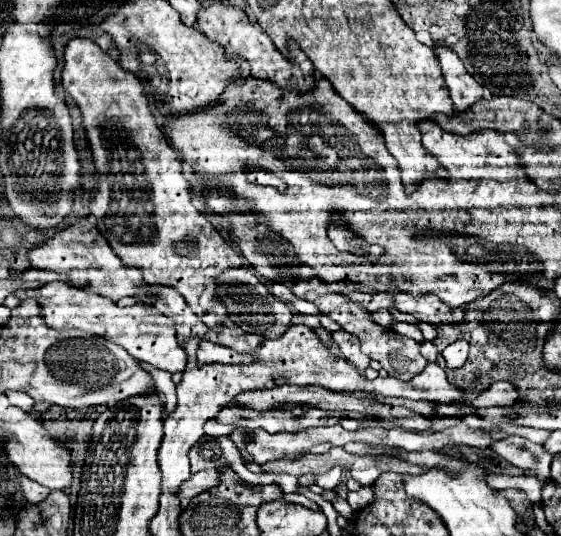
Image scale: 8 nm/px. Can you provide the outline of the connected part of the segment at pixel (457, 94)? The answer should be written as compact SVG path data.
M434 42L434 52L438 54L440 66L442 66L442 76L444 82L450 90L450 98L456 106L456 110L468 110L472 104L476 104L478 100L486 98L488 92L482 84L478 84L472 74L468 74L468 70L464 68L462 60L458 58L458 54L454 50L450 50L448 46L442 46L438 42Z

